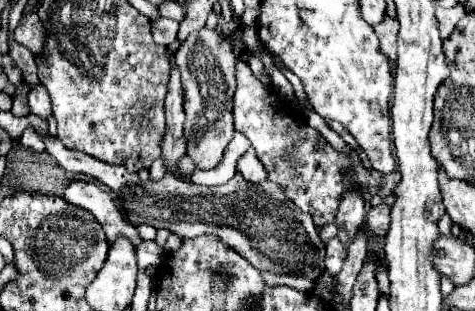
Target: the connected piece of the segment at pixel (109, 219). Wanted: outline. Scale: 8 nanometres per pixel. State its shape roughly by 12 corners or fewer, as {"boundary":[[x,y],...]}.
{"boundary":[[73,180],[63,198],[87,208],[103,224],[109,242],[121,234],[135,246],[135,226],[125,222],[111,194],[85,180]]}

